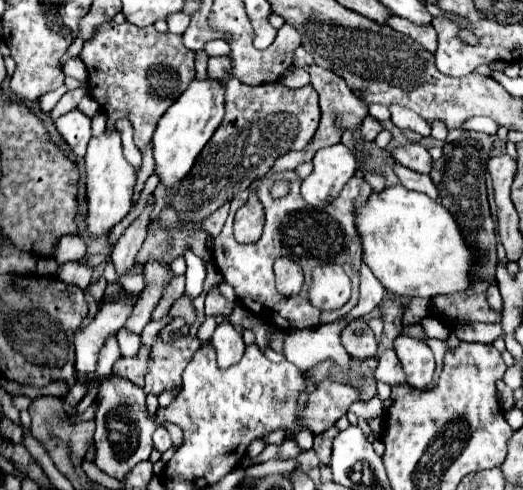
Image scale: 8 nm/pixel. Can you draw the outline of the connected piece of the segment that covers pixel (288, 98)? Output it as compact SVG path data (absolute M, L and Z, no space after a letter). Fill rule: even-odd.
M228 78L224 122L204 146L198 162L194 162L194 170L190 170L178 186L170 188L166 196L166 204L182 212L178 214L182 224L150 232L136 256L136 264L144 266L150 258L162 258L162 254L166 254L166 238L174 238L174 246L170 246L170 262L184 256L186 248L202 260L210 260L212 236L202 228L202 220L224 202L232 200L238 192L248 190L254 180L262 178L274 166L280 154L302 150L312 140L318 122L318 92L312 86L300 90L290 90L280 82L272 82L270 86L246 86L238 82L238 78Z

